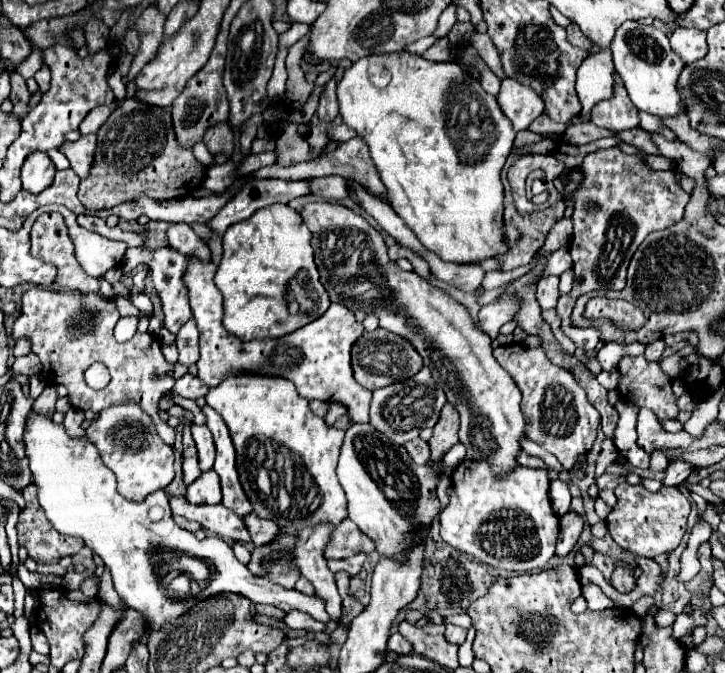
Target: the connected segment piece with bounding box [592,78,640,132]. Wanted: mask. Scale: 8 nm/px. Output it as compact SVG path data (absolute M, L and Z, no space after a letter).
M616 78L614 98L602 100L592 108L592 122L610 132L622 132L626 128L636 128L640 124L638 110L630 104L622 80Z

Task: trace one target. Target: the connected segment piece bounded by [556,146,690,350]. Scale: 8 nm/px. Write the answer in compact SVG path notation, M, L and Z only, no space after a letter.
M618 146L596 150L586 156L586 202L598 202L598 212L586 212L584 200L576 200L572 222L574 236L570 242L570 254L574 260L574 288L570 294L558 298L558 314L562 318L564 334L574 340L574 344L582 350L592 350L599 342L600 331L596 327L586 329L574 327L572 310L578 296L600 290L614 288L622 290L626 286L626 268L636 252L636 248L644 242L644 238L654 230L664 230L670 224L676 224L684 216L684 206L690 200L690 194L680 186L680 170L652 170L644 158L648 154L644 150L636 150L634 154L622 152Z

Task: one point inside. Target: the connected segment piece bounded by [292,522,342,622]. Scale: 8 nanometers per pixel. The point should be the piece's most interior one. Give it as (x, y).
(309, 555)

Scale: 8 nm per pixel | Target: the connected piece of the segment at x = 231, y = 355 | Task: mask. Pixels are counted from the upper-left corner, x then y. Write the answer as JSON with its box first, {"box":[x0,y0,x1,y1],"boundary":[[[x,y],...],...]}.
{"box":[186,258,370,422],"boundary":[[[198,258],[190,262],[190,268],[186,272],[186,286],[190,290],[190,308],[200,330],[200,360],[196,362],[196,366],[198,376],[204,380],[204,384],[214,388],[230,372],[256,372],[266,376],[282,376],[294,382],[300,396],[308,400],[318,398],[326,402],[340,402],[348,408],[354,422],[368,422],[370,390],[356,384],[350,366],[350,350],[364,334],[364,326],[356,322],[354,314],[346,306],[332,302],[326,314],[282,338],[244,342],[238,336],[226,332],[222,324],[224,304],[222,294],[214,284],[214,274],[216,266],[212,262],[204,264]]]}

